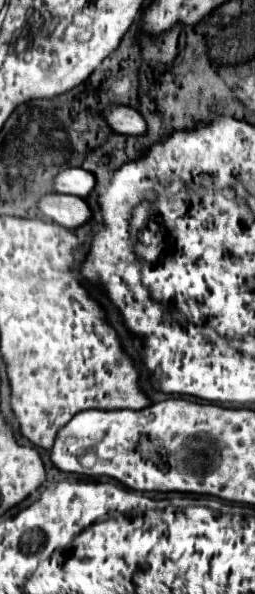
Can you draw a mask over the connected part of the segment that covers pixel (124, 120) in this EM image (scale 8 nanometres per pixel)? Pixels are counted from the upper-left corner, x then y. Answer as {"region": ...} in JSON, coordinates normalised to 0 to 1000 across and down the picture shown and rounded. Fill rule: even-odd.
{"region":[[[435,178],[412,185],[420,192],[412,202],[420,209],[467,222],[467,226],[498,226],[498,229],[553,229],[576,222],[576,205],[561,202],[561,195],[498,178]]]}

